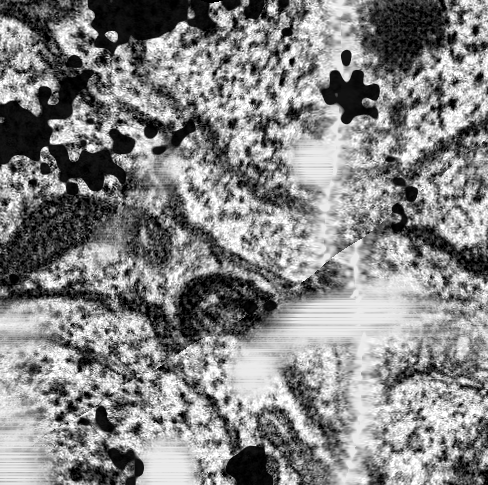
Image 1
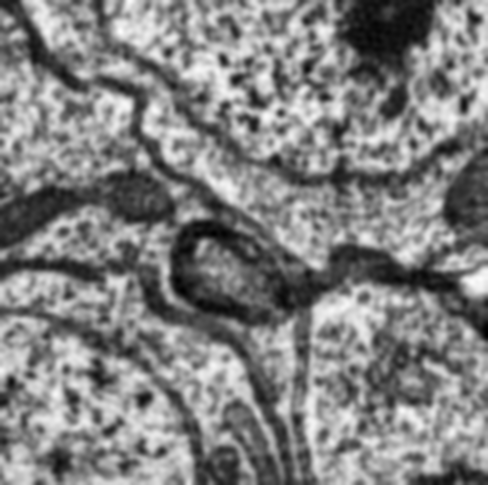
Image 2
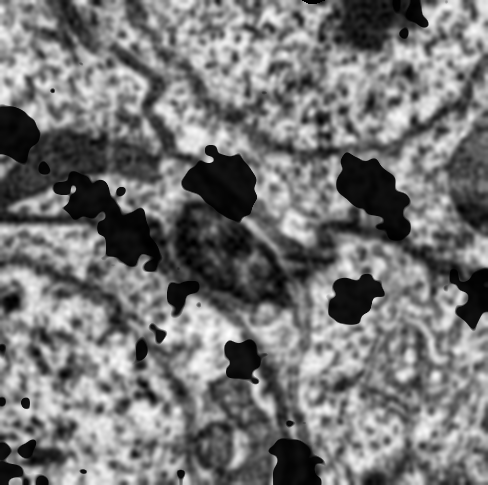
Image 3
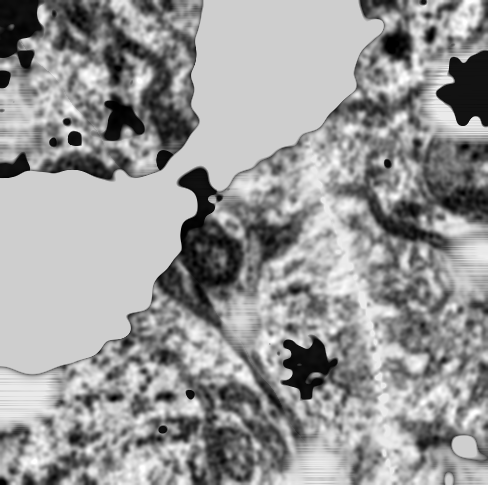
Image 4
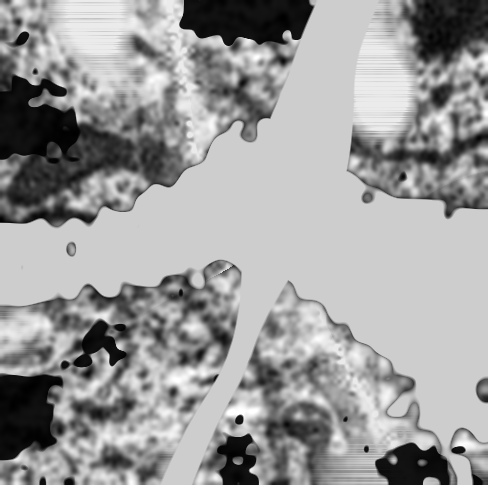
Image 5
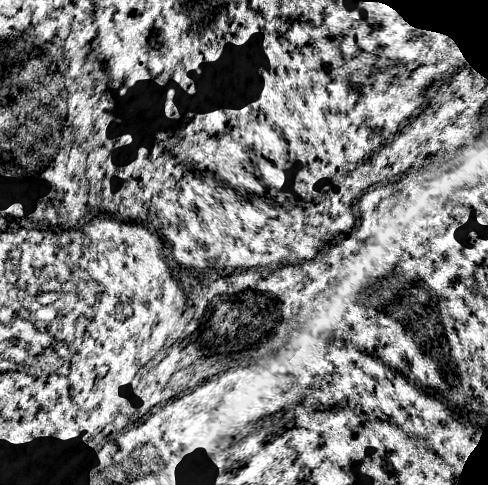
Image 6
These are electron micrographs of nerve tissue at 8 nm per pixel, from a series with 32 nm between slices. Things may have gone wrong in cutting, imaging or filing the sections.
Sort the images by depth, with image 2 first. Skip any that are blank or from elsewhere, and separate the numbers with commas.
2, 5, 1, 3, 6, 4

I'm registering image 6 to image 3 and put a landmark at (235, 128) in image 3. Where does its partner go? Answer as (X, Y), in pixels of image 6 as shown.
(271, 211)

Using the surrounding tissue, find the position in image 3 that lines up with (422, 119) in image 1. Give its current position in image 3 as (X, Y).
(398, 101)

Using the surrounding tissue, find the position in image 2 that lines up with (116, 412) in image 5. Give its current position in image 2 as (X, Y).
(85, 464)

